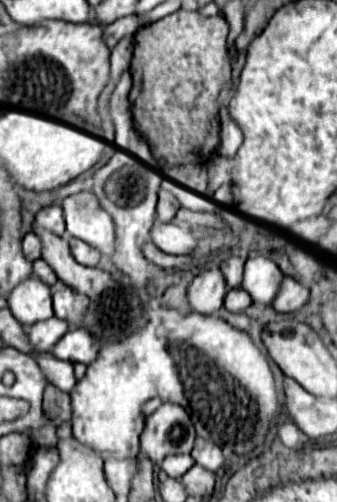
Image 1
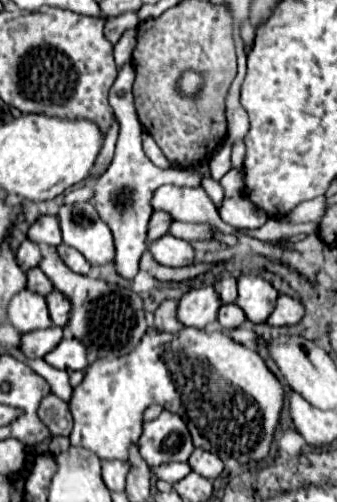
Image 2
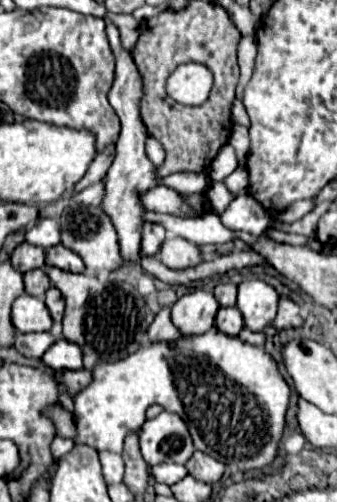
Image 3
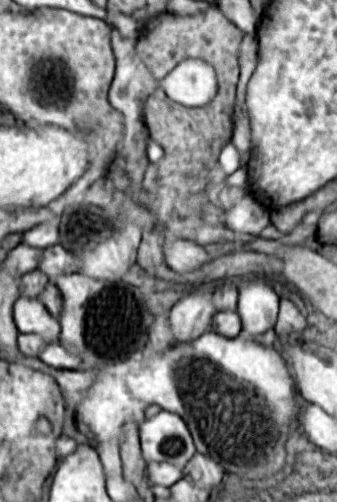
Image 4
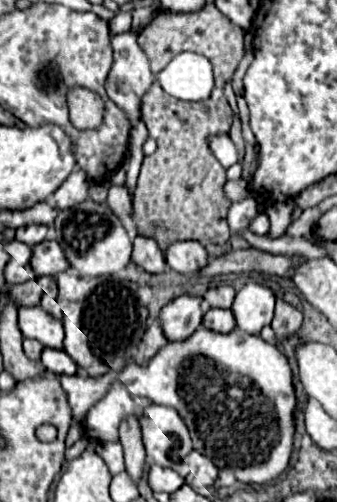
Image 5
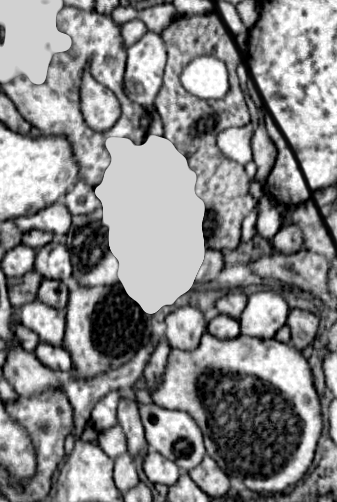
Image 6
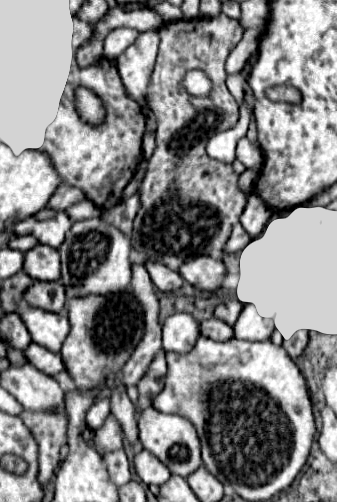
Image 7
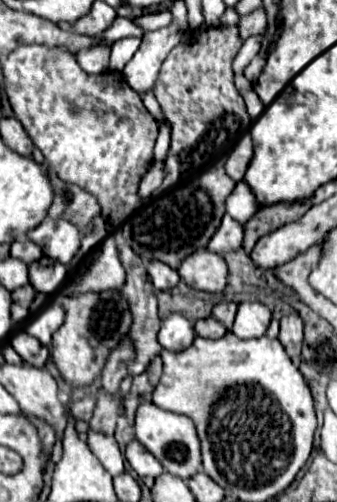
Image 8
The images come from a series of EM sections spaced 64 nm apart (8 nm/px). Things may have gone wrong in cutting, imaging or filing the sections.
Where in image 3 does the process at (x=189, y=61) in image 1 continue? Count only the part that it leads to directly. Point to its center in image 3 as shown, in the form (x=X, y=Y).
(x=202, y=33)

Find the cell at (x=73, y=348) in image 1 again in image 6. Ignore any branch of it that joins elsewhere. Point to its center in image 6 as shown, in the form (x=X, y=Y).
(x=57, y=358)

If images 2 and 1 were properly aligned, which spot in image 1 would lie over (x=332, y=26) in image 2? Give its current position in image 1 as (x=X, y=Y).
(x=328, y=35)

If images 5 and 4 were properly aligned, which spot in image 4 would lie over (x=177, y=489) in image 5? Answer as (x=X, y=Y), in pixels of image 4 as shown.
(x=173, y=484)

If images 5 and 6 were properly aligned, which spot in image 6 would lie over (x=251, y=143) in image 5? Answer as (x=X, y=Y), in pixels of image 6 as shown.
(x=265, y=144)

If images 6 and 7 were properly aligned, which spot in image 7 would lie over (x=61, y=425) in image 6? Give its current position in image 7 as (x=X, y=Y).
(x=57, y=427)

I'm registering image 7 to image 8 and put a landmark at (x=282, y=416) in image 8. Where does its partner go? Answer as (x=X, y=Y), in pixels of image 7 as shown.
(x=285, y=419)

